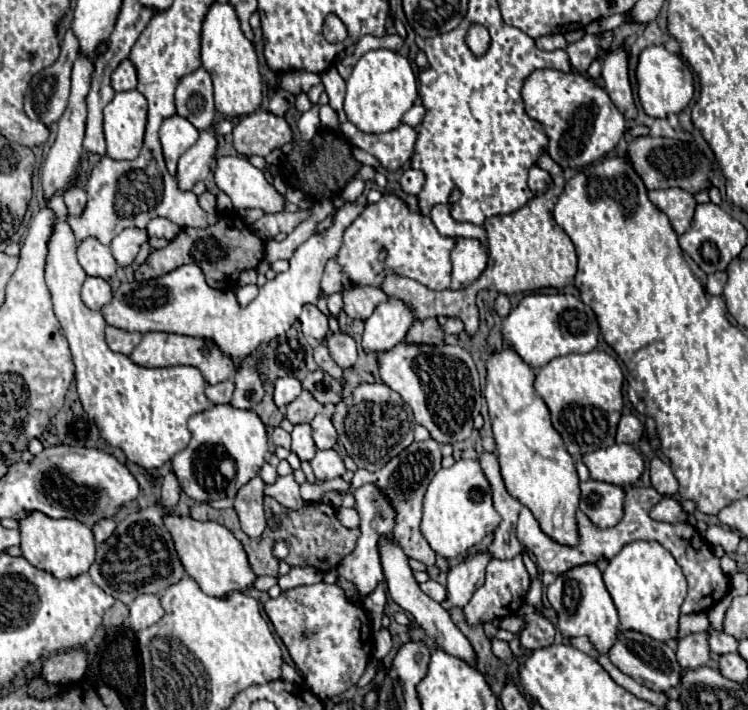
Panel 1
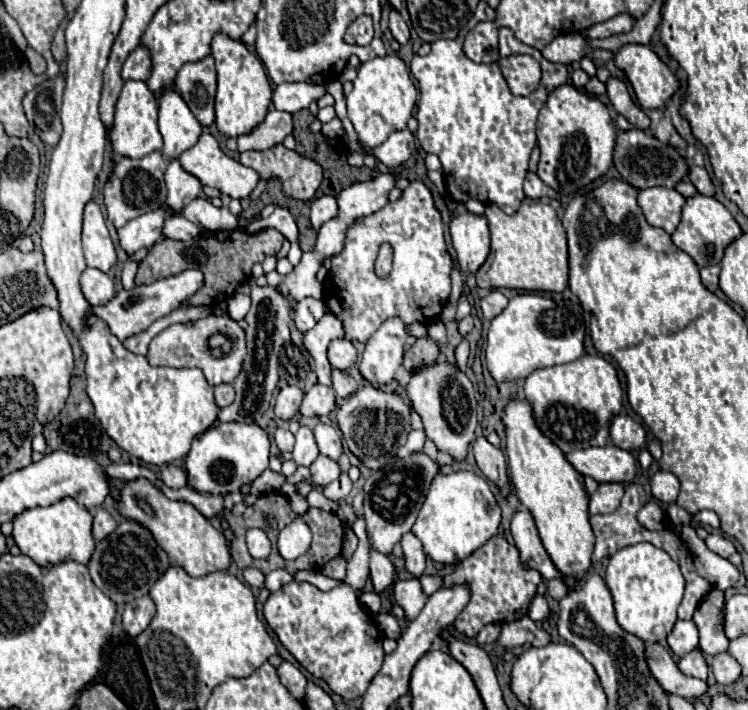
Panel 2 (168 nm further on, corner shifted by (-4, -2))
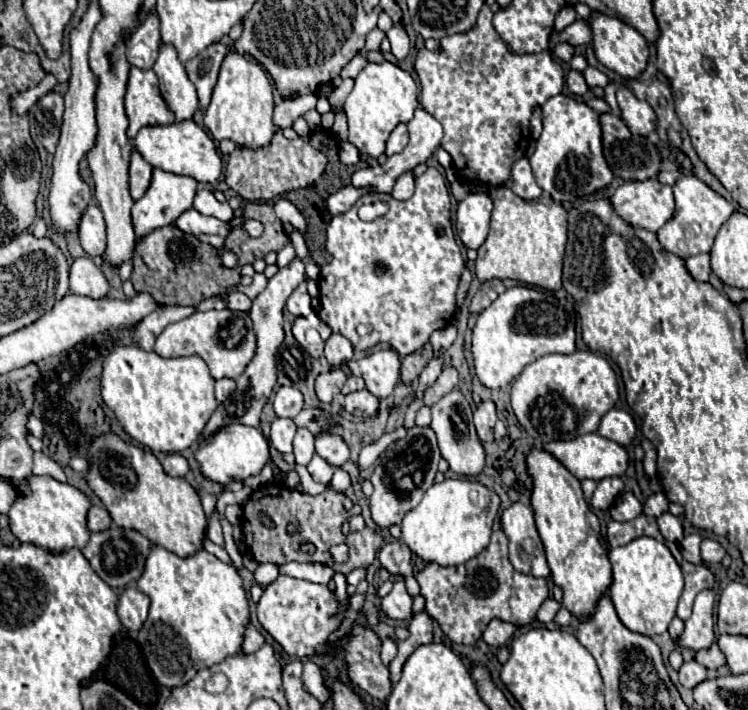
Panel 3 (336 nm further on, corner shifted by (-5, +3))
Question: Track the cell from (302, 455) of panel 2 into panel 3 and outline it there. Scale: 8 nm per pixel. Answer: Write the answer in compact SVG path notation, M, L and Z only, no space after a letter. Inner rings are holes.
M298 429L294 437L294 457L298 465L308 465L314 455L314 435L308 429Z

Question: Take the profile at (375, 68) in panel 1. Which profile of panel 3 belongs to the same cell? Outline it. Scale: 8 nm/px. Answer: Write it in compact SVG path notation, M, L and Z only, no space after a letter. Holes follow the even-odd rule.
M384 61L380 65L368 63L360 75L356 77L354 89L348 95L344 109L348 115L350 127L350 143L364 155L378 159L384 153L384 143L392 129L398 123L408 123L418 107L418 87L410 73L402 71L400 67Z

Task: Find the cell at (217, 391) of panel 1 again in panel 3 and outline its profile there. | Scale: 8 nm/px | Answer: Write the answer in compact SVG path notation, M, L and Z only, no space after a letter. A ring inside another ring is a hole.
M218 379L216 381L216 399L222 403L234 389L236 389L236 383L232 379Z

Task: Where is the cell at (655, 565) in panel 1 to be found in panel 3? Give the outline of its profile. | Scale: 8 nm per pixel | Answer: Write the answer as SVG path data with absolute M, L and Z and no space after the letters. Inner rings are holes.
M640 537L630 541L628 545L612 549L610 563L614 571L610 599L616 607L620 621L630 631L648 637L668 631L668 625L676 615L676 605L684 589L682 571L672 559L670 549L652 537Z

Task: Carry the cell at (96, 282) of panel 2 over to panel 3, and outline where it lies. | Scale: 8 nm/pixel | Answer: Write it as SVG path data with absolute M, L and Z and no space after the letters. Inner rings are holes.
M90 257L74 259L70 267L70 291L92 299L102 299L108 293L108 281Z

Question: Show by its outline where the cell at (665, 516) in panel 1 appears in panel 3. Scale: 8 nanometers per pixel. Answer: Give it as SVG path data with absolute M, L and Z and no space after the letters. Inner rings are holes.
M626 491L616 499L610 513L614 521L632 521L642 513L642 503L630 491Z

